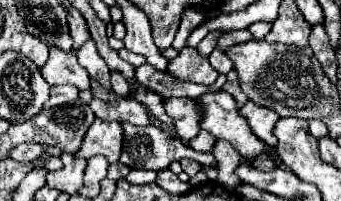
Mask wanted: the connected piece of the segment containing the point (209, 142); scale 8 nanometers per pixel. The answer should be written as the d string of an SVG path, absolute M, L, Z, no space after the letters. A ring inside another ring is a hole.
M201 131L195 139L189 141L189 147L195 149L195 151L203 151L203 153L211 153L213 147L215 147L217 139L213 135L209 135L207 131Z

